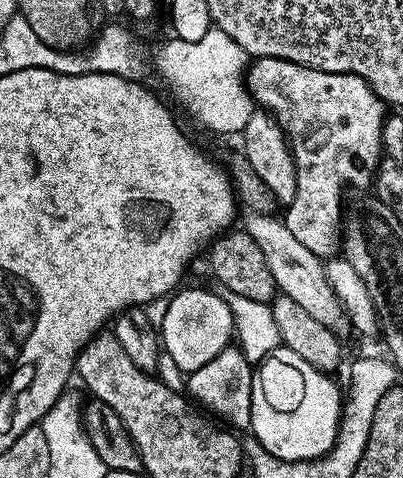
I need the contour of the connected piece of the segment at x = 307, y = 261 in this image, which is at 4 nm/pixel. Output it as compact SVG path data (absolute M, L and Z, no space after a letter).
M246 212L244 218L243 231L249 234L261 249L261 253L265 255L265 263L273 274L274 283L280 294L296 300L313 319L336 333L342 332L342 329L346 330L347 317L344 315L340 301L333 295L332 288L327 283L326 268L322 260L294 238L286 222L280 218L278 220L278 216Z

